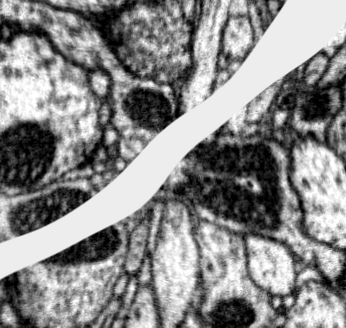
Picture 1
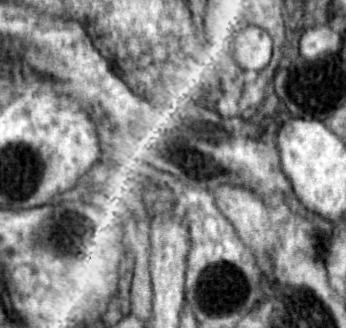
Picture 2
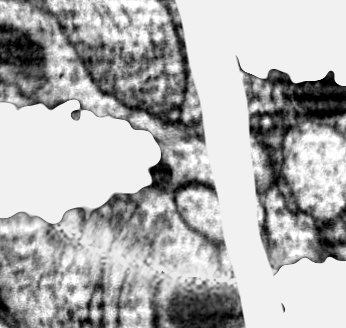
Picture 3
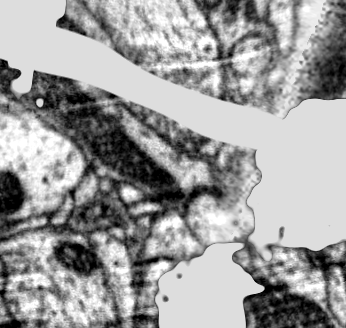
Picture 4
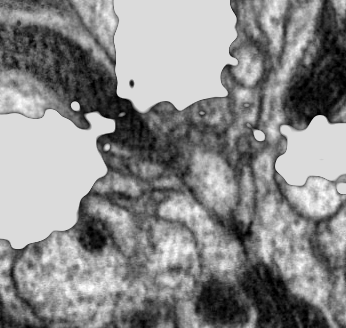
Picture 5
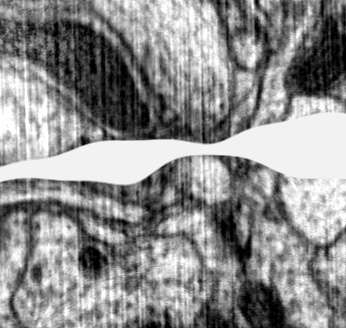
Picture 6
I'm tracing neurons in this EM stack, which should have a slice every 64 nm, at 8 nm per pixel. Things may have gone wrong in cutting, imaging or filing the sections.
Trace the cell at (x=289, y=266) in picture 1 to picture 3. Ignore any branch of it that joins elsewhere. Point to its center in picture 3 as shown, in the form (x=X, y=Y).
(x=206, y=212)

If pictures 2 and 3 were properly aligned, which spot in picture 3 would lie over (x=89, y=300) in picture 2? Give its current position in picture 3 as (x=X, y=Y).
(x=68, y=318)

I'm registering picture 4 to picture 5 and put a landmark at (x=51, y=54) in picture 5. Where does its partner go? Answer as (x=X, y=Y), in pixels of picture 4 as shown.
(x=41, y=80)

